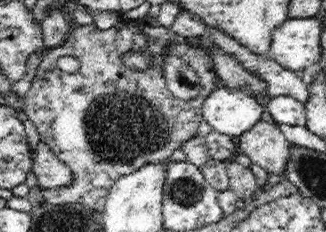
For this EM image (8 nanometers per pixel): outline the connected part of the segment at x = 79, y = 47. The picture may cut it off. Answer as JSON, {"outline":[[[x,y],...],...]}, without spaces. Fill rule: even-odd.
{"outline":[[[121,19],[121,21],[116,25],[113,26],[112,28],[110,28],[109,30],[99,30],[98,27],[96,27],[96,25],[94,25],[94,23],[92,23],[91,25],[77,25],[76,28],[68,35],[68,39],[65,40],[64,42],[62,42],[60,45],[58,45],[57,47],[54,47],[54,50],[48,50],[41,58],[40,58],[40,62],[39,65],[37,66],[37,72],[36,75],[31,83],[31,87],[29,88],[29,90],[27,91],[26,94],[24,94],[24,100],[25,100],[25,113],[27,114],[27,118],[29,120],[31,120],[31,122],[33,122],[33,124],[36,126],[37,131],[39,132],[39,138],[42,140],[42,142],[46,143],[48,147],[51,148],[52,151],[54,151],[54,154],[58,157],[58,159],[60,159],[62,162],[65,162],[67,165],[69,165],[69,167],[72,169],[73,171],[73,175],[75,176],[74,180],[73,180],[73,184],[72,186],[68,186],[68,187],[58,187],[56,190],[43,190],[42,189],[42,194],[44,197],[44,200],[46,200],[46,202],[52,203],[52,204],[72,204],[72,203],[80,203],[82,204],[82,206],[84,207],[88,207],[89,209],[92,209],[95,213],[97,213],[97,215],[99,215],[105,207],[105,202],[107,199],[107,196],[109,195],[110,189],[112,188],[112,185],[114,184],[115,180],[118,180],[118,178],[120,178],[121,176],[126,176],[132,172],[136,172],[138,170],[138,168],[142,168],[143,165],[146,165],[150,162],[156,162],[156,161],[168,161],[168,159],[170,158],[170,156],[172,156],[172,154],[174,154],[174,150],[180,150],[182,144],[184,144],[184,142],[186,142],[186,140],[190,140],[191,137],[194,137],[197,135],[196,132],[198,132],[198,126],[200,126],[200,122],[203,121],[203,104],[206,100],[206,97],[215,89],[215,80],[213,78],[213,70],[211,70],[211,68],[213,66],[211,66],[211,60],[210,58],[207,58],[207,54],[203,54],[203,52],[201,52],[201,50],[199,50],[199,48],[196,48],[196,50],[193,50],[193,48],[191,48],[191,46],[187,46],[186,43],[184,44],[172,44],[172,46],[168,46],[170,47],[170,50],[167,50],[167,48],[163,48],[163,46],[160,46],[159,44],[154,43],[154,41],[152,41],[152,39],[150,39],[150,37],[146,37],[146,35],[142,35],[142,33],[140,33],[140,29],[136,29],[136,27],[133,24],[128,24],[128,21],[133,21],[133,20],[128,20],[126,19],[124,21],[124,19]],[[130,49],[148,49],[148,53],[150,53],[150,55],[153,55],[153,58],[156,60],[156,64],[154,65],[154,69],[153,70],[146,70],[146,71],[134,71],[134,70],[127,70],[126,66],[123,66],[122,62],[119,62],[119,56],[124,53],[129,51]],[[170,53],[170,55],[176,55],[176,57],[185,60],[188,64],[190,64],[190,66],[192,67],[192,69],[194,69],[194,72],[196,75],[198,75],[198,82],[199,82],[199,86],[200,86],[200,94],[198,94],[198,96],[196,96],[196,98],[193,98],[192,100],[182,100],[180,98],[176,98],[170,91],[169,91],[169,87],[168,84],[166,84],[165,81],[165,75],[163,72],[163,67],[161,66],[161,64],[163,64],[164,57]],[[62,56],[72,56],[72,58],[77,58],[80,61],[80,68],[78,68],[78,72],[74,73],[74,74],[69,74],[66,72],[63,72],[62,70],[58,69],[58,66],[55,64],[56,61],[58,60],[58,58],[62,58]]]}

